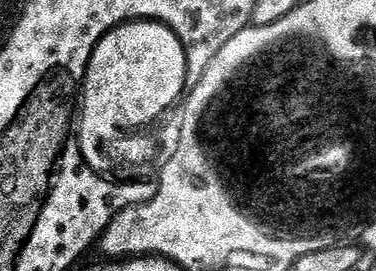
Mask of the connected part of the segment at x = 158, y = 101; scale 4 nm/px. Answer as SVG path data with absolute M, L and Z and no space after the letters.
M140 20L119 24L106 33L90 55L86 77L80 85L82 110L76 122L76 136L78 132L77 151L83 161L89 167L96 167L99 140L109 140L121 128L143 122L157 123L174 103L179 103L186 83L186 51L165 24Z

